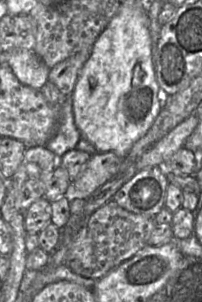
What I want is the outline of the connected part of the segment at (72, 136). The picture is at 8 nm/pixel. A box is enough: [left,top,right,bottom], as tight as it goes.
[46,95,82,157]

